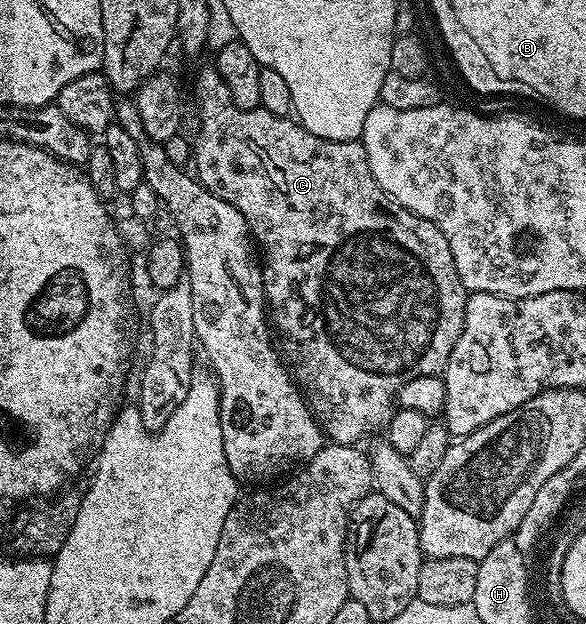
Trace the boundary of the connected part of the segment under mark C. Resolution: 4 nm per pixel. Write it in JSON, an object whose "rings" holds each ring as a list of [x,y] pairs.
{"rings":[[[208,67],[208,69],[204,69],[204,70],[202,70],[202,71],[201,71],[201,73],[200,73],[200,74],[198,74],[198,75],[197,75],[197,77],[196,77],[196,82],[194,82],[194,83],[193,83],[193,85],[192,85],[192,93],[193,93],[193,95],[194,95],[194,96],[196,96],[196,117],[197,117],[197,121],[196,121],[196,142],[194,142],[194,143],[193,143],[193,145],[192,145],[192,157],[193,157],[193,159],[194,159],[194,160],[196,160],[196,169],[195,169],[195,168],[194,168],[194,176],[195,176],[195,178],[196,178],[196,180],[197,180],[197,181],[199,181],[199,183],[200,183],[200,185],[201,185],[201,186],[202,186],[202,187],[206,187],[206,188],[207,188],[207,189],[209,189],[209,190],[210,190],[210,192],[212,192],[212,193],[213,193],[213,194],[214,194],[214,195],[218,195],[218,199],[226,199],[226,203],[230,203],[230,204],[231,204],[231,205],[233,205],[233,206],[234,206],[234,207],[238,207],[238,211],[242,211],[242,215],[243,215],[243,216],[244,216],[244,218],[245,218],[245,219],[246,219],[246,223],[247,223],[247,224],[248,224],[248,231],[249,231],[249,234],[251,234],[251,236],[252,236],[252,237],[253,237],[253,238],[254,238],[254,241],[255,241],[255,244],[256,244],[256,245],[257,245],[257,246],[259,246],[259,245],[258,245],[258,244],[260,244],[260,245],[261,245],[261,247],[262,247],[262,248],[264,248],[264,261],[263,261],[263,257],[262,257],[262,272],[263,272],[263,274],[264,274],[264,300],[265,300],[265,302],[266,302],[266,305],[267,305],[267,308],[268,308],[268,309],[269,309],[269,310],[270,310],[270,321],[271,321],[271,324],[272,324],[272,325],[273,325],[273,326],[274,326],[274,329],[275,329],[275,332],[276,332],[276,333],[277,333],[277,334],[278,334],[278,337],[279,337],[279,333],[278,333],[278,332],[280,332],[280,337],[281,337],[281,339],[282,339],[282,340],[284,340],[284,341],[285,341],[285,343],[286,343],[286,344],[288,344],[288,345],[289,345],[289,347],[290,347],[290,348],[292,348],[292,349],[293,349],[293,353],[292,353],[292,357],[293,357],[293,361],[292,361],[292,365],[291,365],[291,364],[290,364],[290,372],[291,372],[291,374],[292,374],[292,376],[293,376],[293,378],[294,378],[294,380],[295,380],[295,382],[296,382],[296,384],[297,384],[297,386],[298,386],[298,388],[299,388],[299,390],[300,390],[300,392],[301,392],[301,393],[303,393],[303,394],[305,394],[305,395],[306,395],[306,400],[307,400],[307,402],[308,402],[308,408],[309,408],[309,409],[311,409],[311,411],[312,411],[312,415],[313,415],[313,417],[315,417],[315,418],[316,418],[316,421],[317,421],[317,422],[318,422],[318,423],[319,423],[319,424],[320,424],[320,429],[321,429],[321,431],[322,431],[322,432],[323,432],[323,433],[324,433],[324,435],[325,435],[325,438],[327,438],[327,440],[328,440],[328,441],[329,441],[329,442],[332,442],[332,443],[335,443],[335,444],[337,444],[337,445],[356,445],[356,444],[357,444],[357,443],[360,443],[360,440],[362,440],[362,439],[363,439],[363,437],[364,437],[364,436],[366,436],[366,435],[367,435],[367,433],[372,433],[372,432],[374,432],[374,431],[375,431],[375,429],[376,429],[376,428],[378,428],[378,427],[379,427],[379,425],[380,425],[380,428],[381,428],[381,426],[383,426],[383,425],[384,425],[384,424],[385,424],[385,422],[387,422],[387,420],[388,420],[388,418],[389,418],[389,417],[391,417],[391,416],[392,416],[392,414],[393,414],[393,412],[394,412],[394,402],[395,402],[395,399],[396,399],[396,393],[397,393],[397,392],[398,392],[398,391],[399,391],[399,389],[401,389],[401,387],[402,387],[402,386],[404,386],[404,385],[405,385],[405,384],[406,384],[406,383],[410,383],[410,379],[418,379],[418,378],[419,378],[419,377],[430,377],[430,376],[433,376],[433,375],[436,375],[436,374],[439,374],[439,373],[440,373],[440,372],[441,372],[441,370],[443,370],[443,368],[444,368],[444,365],[445,365],[445,363],[446,363],[446,362],[447,362],[447,361],[448,361],[448,360],[449,360],[449,359],[450,359],[450,351],[454,351],[454,343],[458,343],[458,335],[460,335],[460,334],[461,334],[461,333],[462,333],[462,323],[463,323],[463,322],[464,322],[464,305],[465,305],[465,303],[467,303],[467,302],[468,302],[468,295],[469,295],[469,292],[468,292],[468,290],[467,290],[467,289],[465,289],[465,287],[464,287],[464,284],[463,284],[463,283],[462,283],[462,279],[458,279],[458,271],[457,271],[457,270],[456,270],[456,268],[455,268],[455,267],[454,267],[454,255],[450,255],[450,243],[446,243],[446,235],[442,235],[442,231],[438,231],[438,227],[437,227],[437,226],[436,226],[436,225],[435,225],[435,224],[434,224],[434,223],[430,223],[430,222],[429,222],[429,221],[427,221],[427,220],[426,220],[426,219],[422,219],[422,218],[421,218],[421,217],[419,217],[419,216],[418,216],[418,215],[414,215],[414,214],[413,214],[413,213],[412,213],[412,212],[410,212],[410,210],[408,210],[408,209],[407,209],[407,208],[406,208],[406,207],[402,207],[402,206],[401,206],[401,205],[400,205],[400,204],[398,204],[398,202],[397,202],[397,201],[395,201],[395,200],[394,200],[394,198],[392,198],[392,197],[391,197],[391,196],[390,196],[390,195],[386,195],[386,191],[382,191],[382,187],[378,187],[378,183],[377,183],[377,182],[376,182],[376,180],[375,180],[375,179],[374,179],[374,175],[373,175],[373,174],[372,174],[372,172],[371,172],[371,171],[370,171],[370,163],[369,163],[369,162],[368,162],[368,156],[367,156],[367,155],[366,155],[366,151],[365,151],[365,150],[364,150],[364,147],[363,147],[363,144],[361,144],[361,142],[360,142],[360,141],[359,141],[359,140],[355,140],[355,141],[331,141],[331,140],[330,140],[330,139],[326,139],[326,138],[325,138],[325,137],[323,137],[323,136],[321,136],[321,134],[319,134],[319,133],[311,133],[311,132],[310,132],[310,130],[309,130],[309,129],[307,129],[307,128],[306,128],[306,127],[305,127],[305,126],[303,126],[303,125],[301,125],[301,124],[299,124],[299,123],[297,123],[297,122],[296,122],[296,121],[295,121],[295,120],[293,120],[293,118],[292,118],[292,117],[279,117],[279,116],[278,116],[278,115],[270,115],[270,111],[266,111],[266,110],[265,110],[265,109],[261,109],[261,108],[259,108],[259,107],[257,107],[257,108],[254,108],[254,109],[240,109],[240,108],[238,108],[238,106],[237,106],[237,105],[235,105],[235,103],[233,103],[233,101],[232,101],[232,96],[231,96],[231,95],[230,95],[230,91],[229,91],[229,90],[228,90],[228,88],[227,88],[227,87],[226,87],[226,83],[225,83],[225,82],[224,82],[224,81],[223,81],[223,79],[222,79],[222,78],[220,78],[220,76],[219,76],[219,75],[218,75],[218,71],[217,71],[217,70],[216,70],[216,69],[215,69],[215,67]]]}

